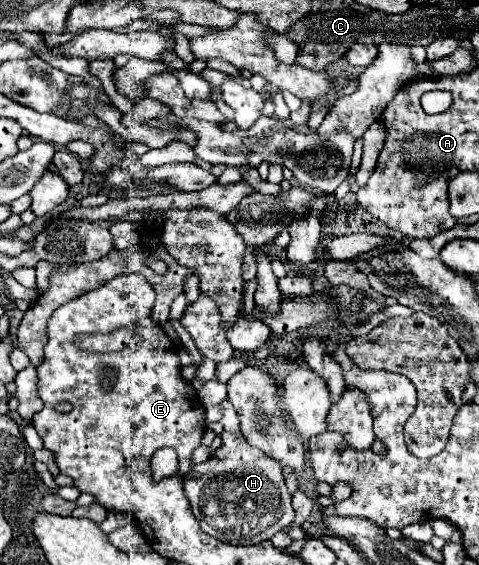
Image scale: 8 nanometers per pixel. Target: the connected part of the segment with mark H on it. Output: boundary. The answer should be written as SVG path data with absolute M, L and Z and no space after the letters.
M223 400L221 410L221 446L207 462L195 466L199 472L193 470L185 476L185 494L191 502L193 516L199 520L205 534L235 546L261 544L265 538L271 538L293 522L295 512L291 498L285 478L281 476L281 466L261 450L247 446L231 402Z

